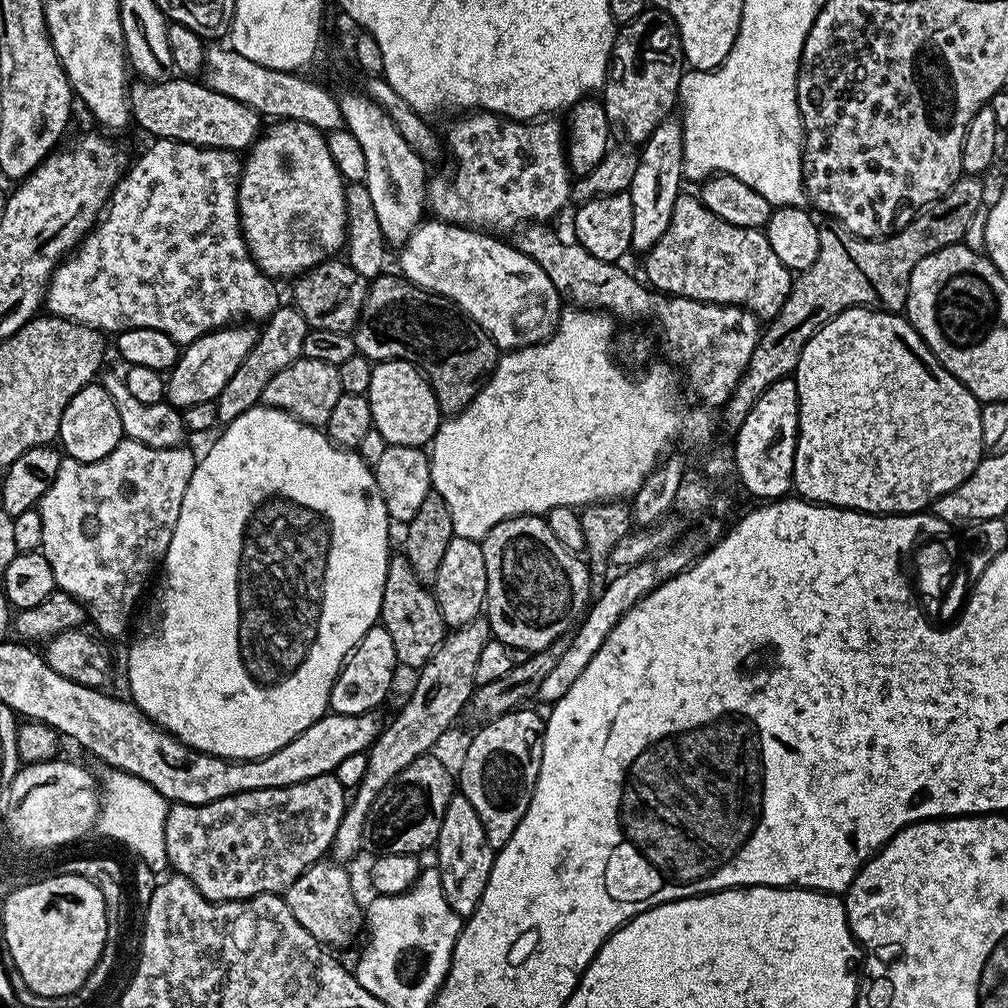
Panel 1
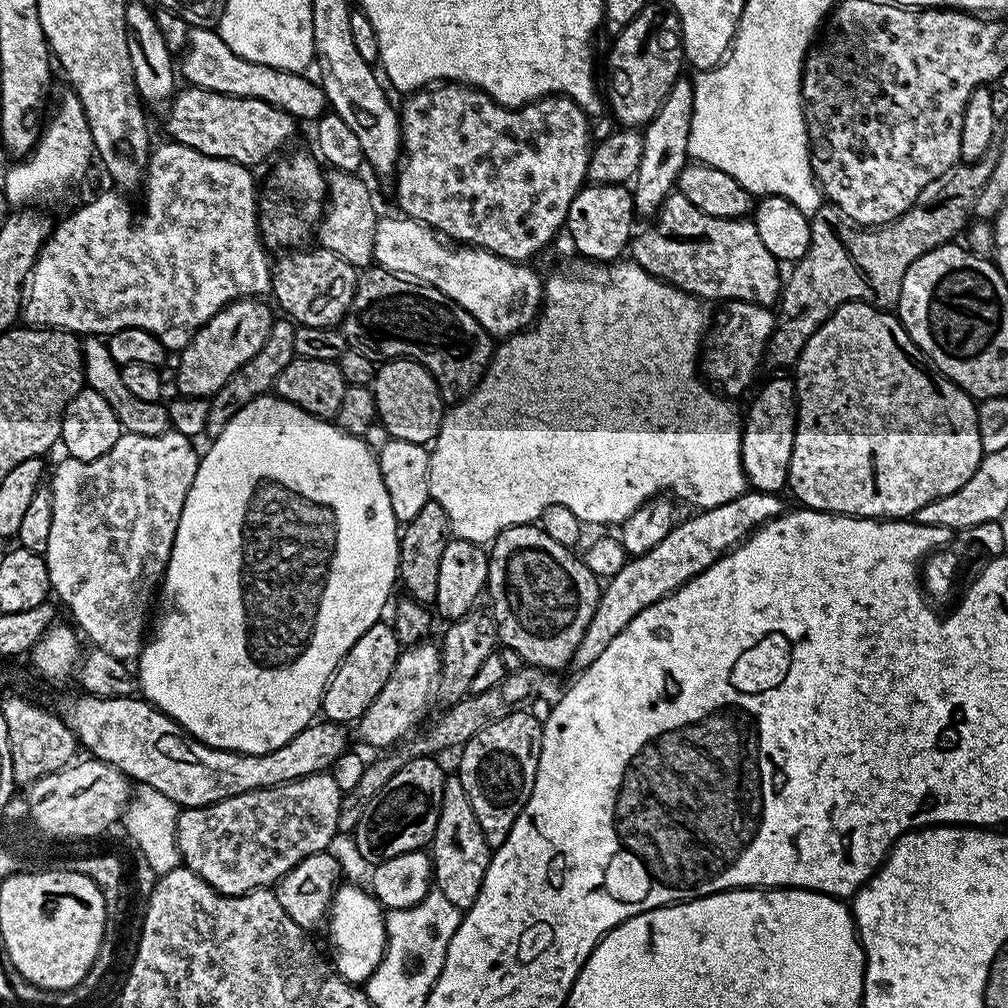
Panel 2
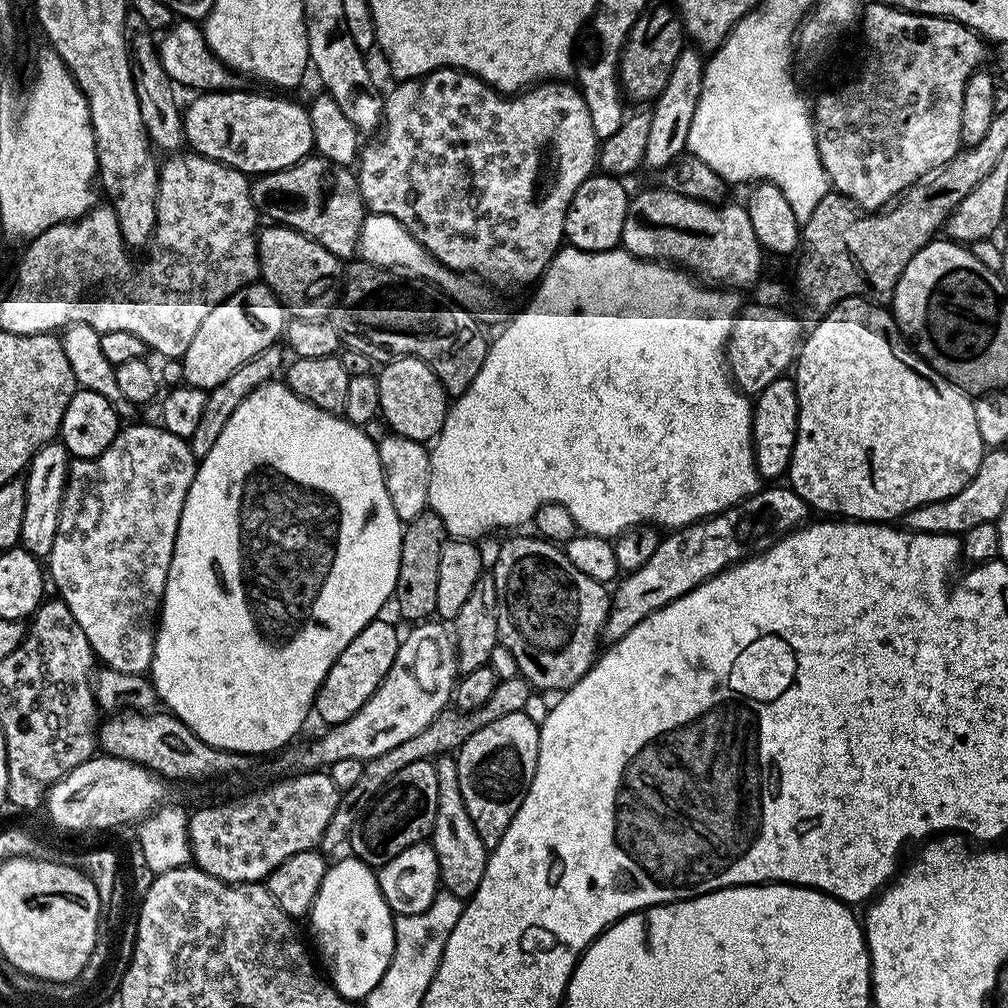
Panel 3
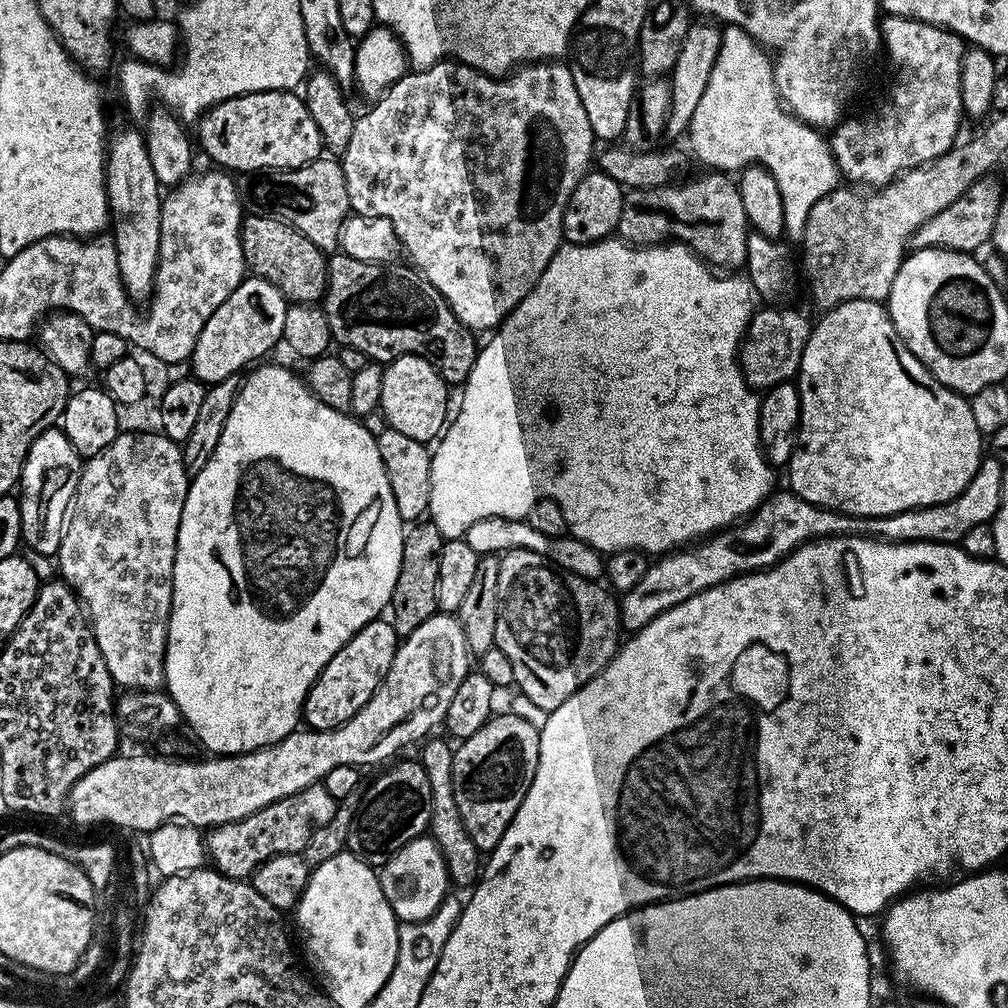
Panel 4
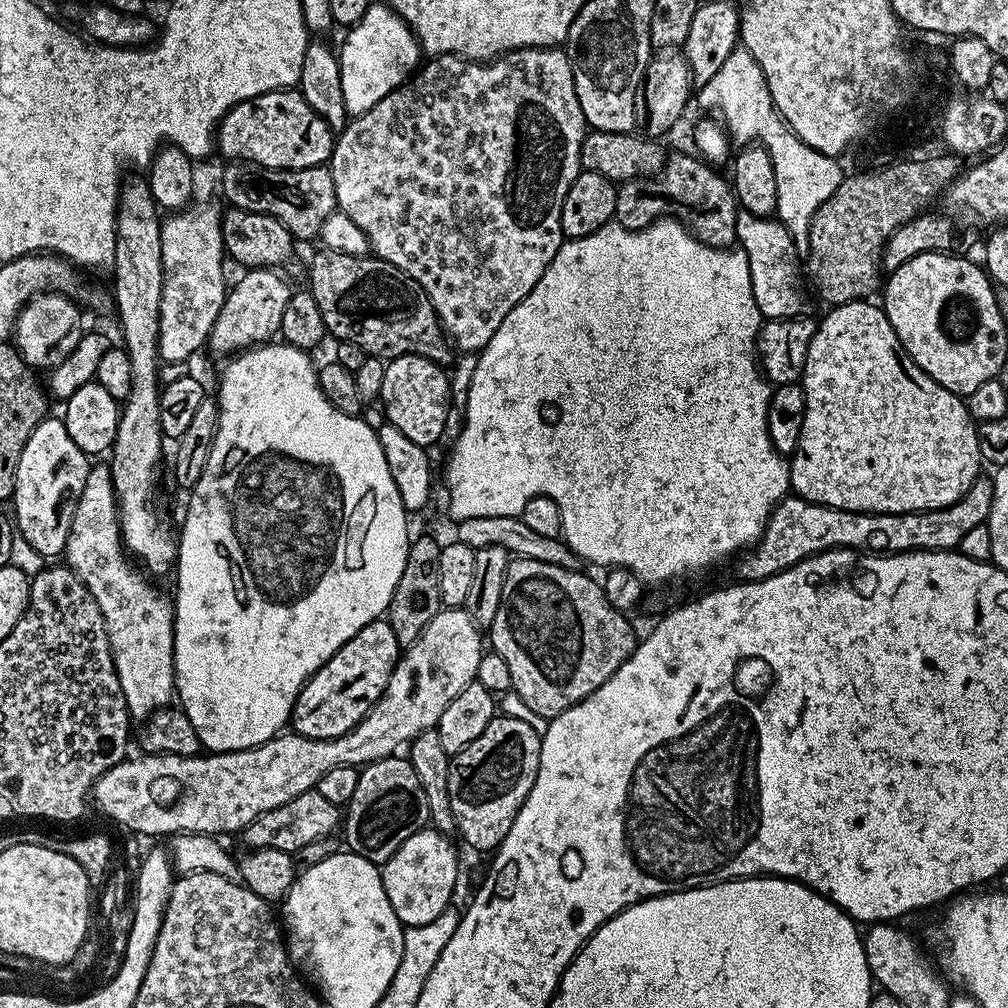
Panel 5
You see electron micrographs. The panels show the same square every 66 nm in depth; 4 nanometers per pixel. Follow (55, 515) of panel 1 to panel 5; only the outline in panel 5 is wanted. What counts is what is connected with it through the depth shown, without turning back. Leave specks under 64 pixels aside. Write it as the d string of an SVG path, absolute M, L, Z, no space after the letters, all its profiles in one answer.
M107 463L88 469L86 486L82 486L62 556L68 559L65 560L67 567L78 574L86 590L94 594L98 610L102 610L112 661L126 698L129 717L133 721L143 722L153 712L169 707L176 690L174 600L171 595L163 596L143 571L140 573L132 569L133 561L120 534L112 469Z

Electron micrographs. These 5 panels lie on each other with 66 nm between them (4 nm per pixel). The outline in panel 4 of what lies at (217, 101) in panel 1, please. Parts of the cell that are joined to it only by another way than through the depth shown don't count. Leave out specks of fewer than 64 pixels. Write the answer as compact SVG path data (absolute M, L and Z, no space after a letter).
M295 91L247 92L229 100L223 100L208 109L198 121L200 144L204 152L213 160L213 165L233 173L263 172L269 168L297 168L320 159L324 140L320 137L318 125L310 118L303 99Z

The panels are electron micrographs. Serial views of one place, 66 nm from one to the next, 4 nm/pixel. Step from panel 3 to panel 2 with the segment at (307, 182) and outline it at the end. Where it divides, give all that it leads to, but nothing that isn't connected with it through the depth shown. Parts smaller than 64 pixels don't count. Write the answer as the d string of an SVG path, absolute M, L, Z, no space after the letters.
M329 171L326 176L326 207L318 221L319 247L346 258L357 270L364 270L374 261L374 234L376 233L376 204L372 192L355 172Z

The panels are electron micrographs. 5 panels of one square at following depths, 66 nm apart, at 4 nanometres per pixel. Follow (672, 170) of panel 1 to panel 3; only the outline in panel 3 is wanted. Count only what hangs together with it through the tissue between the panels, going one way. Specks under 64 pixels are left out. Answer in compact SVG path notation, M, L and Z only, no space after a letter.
M685 46L680 51L678 62L674 62L674 70L670 70L670 78L666 78L666 86L662 94L656 97L651 105L652 121L650 122L650 135L646 141L644 164L652 167L653 170L665 168L667 164L672 164L685 155L690 122L694 122L694 110L698 110L698 98L702 94L702 78L706 60L703 55L700 57L699 54L701 55L692 46Z

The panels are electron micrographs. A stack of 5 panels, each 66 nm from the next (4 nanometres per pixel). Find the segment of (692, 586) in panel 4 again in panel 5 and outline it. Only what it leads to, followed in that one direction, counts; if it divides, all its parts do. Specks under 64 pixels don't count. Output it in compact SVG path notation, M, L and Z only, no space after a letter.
M977 478L958 502L925 512L851 512L825 504L812 504L789 494L776 503L756 543L739 557L739 579L744 582L765 580L776 572L794 567L808 556L817 556L831 548L855 548L857 552L873 554L950 552L959 549L962 537L974 530L974 526L987 524L993 502L994 490L988 478Z

